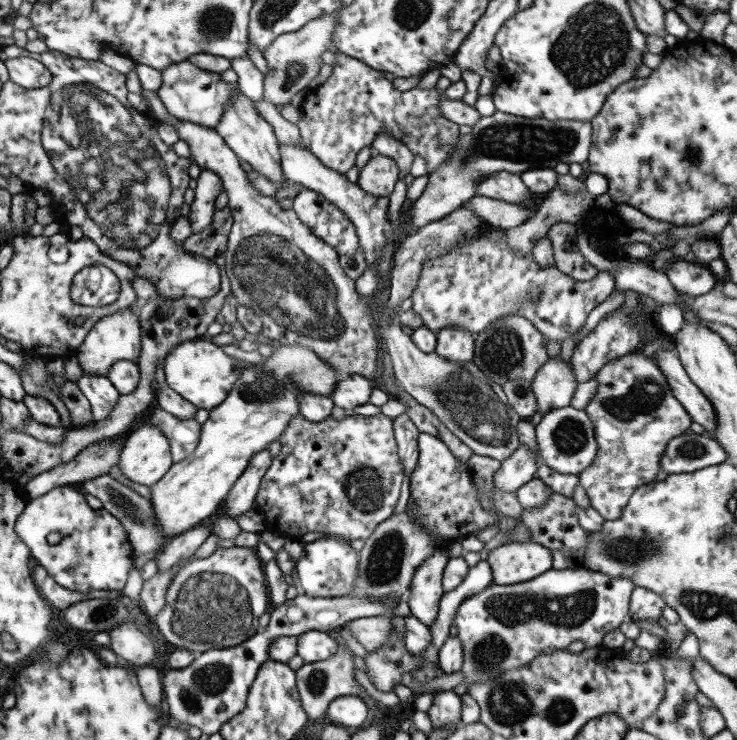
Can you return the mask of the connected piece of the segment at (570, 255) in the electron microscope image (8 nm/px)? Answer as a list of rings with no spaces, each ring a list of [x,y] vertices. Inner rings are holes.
[[[560,222],[549,227],[546,232],[554,256],[554,268],[573,280],[591,280],[598,271],[581,256],[577,245],[575,223]]]

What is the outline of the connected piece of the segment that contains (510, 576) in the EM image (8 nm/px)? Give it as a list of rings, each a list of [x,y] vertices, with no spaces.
[[[532,541],[499,546],[489,551],[486,560],[497,586],[527,582],[552,568],[550,553]]]

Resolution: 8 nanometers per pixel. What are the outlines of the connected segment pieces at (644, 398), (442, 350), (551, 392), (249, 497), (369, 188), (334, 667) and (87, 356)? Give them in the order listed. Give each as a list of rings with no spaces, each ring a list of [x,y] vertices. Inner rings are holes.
[[[640,349],[607,361],[595,373],[594,379],[597,382],[597,389],[584,411],[593,423],[597,452],[588,468],[583,468],[576,478],[589,499],[589,507],[593,508],[604,520],[616,520],[637,487],[655,482],[655,476],[660,469],[659,458],[663,454],[663,448],[668,440],[689,429],[691,417],[671,394],[671,389],[665,381],[665,375],[659,372],[659,367],[655,363],[655,357],[653,355],[644,356]]]
[[[457,325],[443,327],[435,338],[437,355],[455,362],[472,360],[474,340],[467,329]]]
[[[559,354],[546,359],[531,381],[531,391],[537,401],[535,412],[545,414],[567,406],[577,383],[571,363],[562,360]]]
[[[259,450],[251,456],[247,467],[235,480],[220,506],[224,516],[235,520],[253,508],[259,484],[266,469],[270,466],[271,459],[268,450]]]
[[[374,153],[358,173],[356,185],[367,194],[375,197],[388,197],[399,170],[395,160]]]
[[[337,643],[337,651],[327,659],[317,662],[303,663],[294,671],[295,684],[299,702],[307,718],[321,718],[325,715],[328,704],[341,695],[363,694],[361,685],[353,677],[353,658],[347,647]]]
[[[123,310],[99,318],[84,336],[79,348],[73,352],[82,374],[87,374],[87,376],[93,374],[93,376],[106,377],[111,364],[115,364],[118,360],[131,360],[136,363],[139,356],[138,316],[129,310]]]

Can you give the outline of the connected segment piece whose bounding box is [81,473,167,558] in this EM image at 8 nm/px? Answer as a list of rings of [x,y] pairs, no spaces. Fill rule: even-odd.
[[[108,474],[99,475],[91,480],[81,483],[81,492],[90,494],[101,501],[101,509],[105,510],[110,516],[113,516],[126,533],[126,538],[132,549],[133,558],[144,554],[157,553],[167,542],[164,534],[160,532],[160,524],[155,523],[156,517],[150,500],[141,498],[137,492],[131,488],[123,486],[121,482],[113,480]]]

